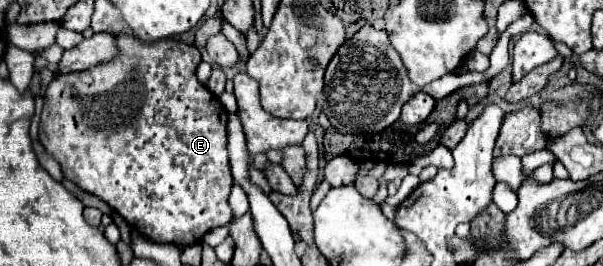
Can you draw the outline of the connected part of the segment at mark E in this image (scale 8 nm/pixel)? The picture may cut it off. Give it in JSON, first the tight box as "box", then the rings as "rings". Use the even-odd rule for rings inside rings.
{"box":[39,35,231,247],"rings":[[[127,35],[117,37],[117,43],[121,55],[115,61],[81,73],[57,75],[49,83],[39,123],[39,141],[59,161],[65,179],[103,199],[141,235],[155,243],[185,247],[201,243],[207,231],[231,221],[231,207],[227,203],[231,189],[227,157],[229,115],[219,99],[197,81],[195,69],[201,55],[193,45],[175,39],[143,43]]]}

